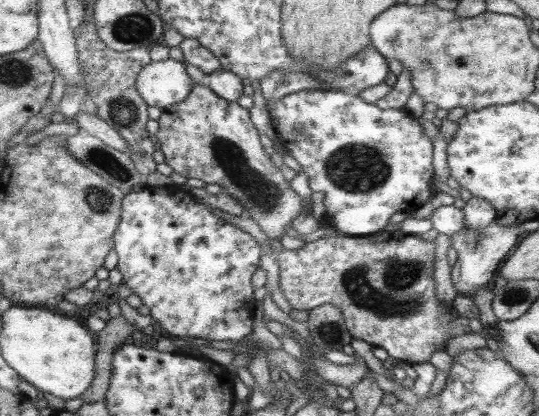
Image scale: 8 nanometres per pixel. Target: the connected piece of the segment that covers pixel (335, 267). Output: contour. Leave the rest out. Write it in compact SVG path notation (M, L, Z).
M381 231L361 237L317 234L308 238L299 249L281 249L273 252L272 256L279 268L279 291L293 309L308 312L317 306L329 304L341 312L351 338L383 348L391 358L416 367L419 363L427 362L433 352L444 350L452 321L442 319L451 304L444 307L435 298L432 277L434 248L432 242L425 242L413 235L403 235L399 231Z

